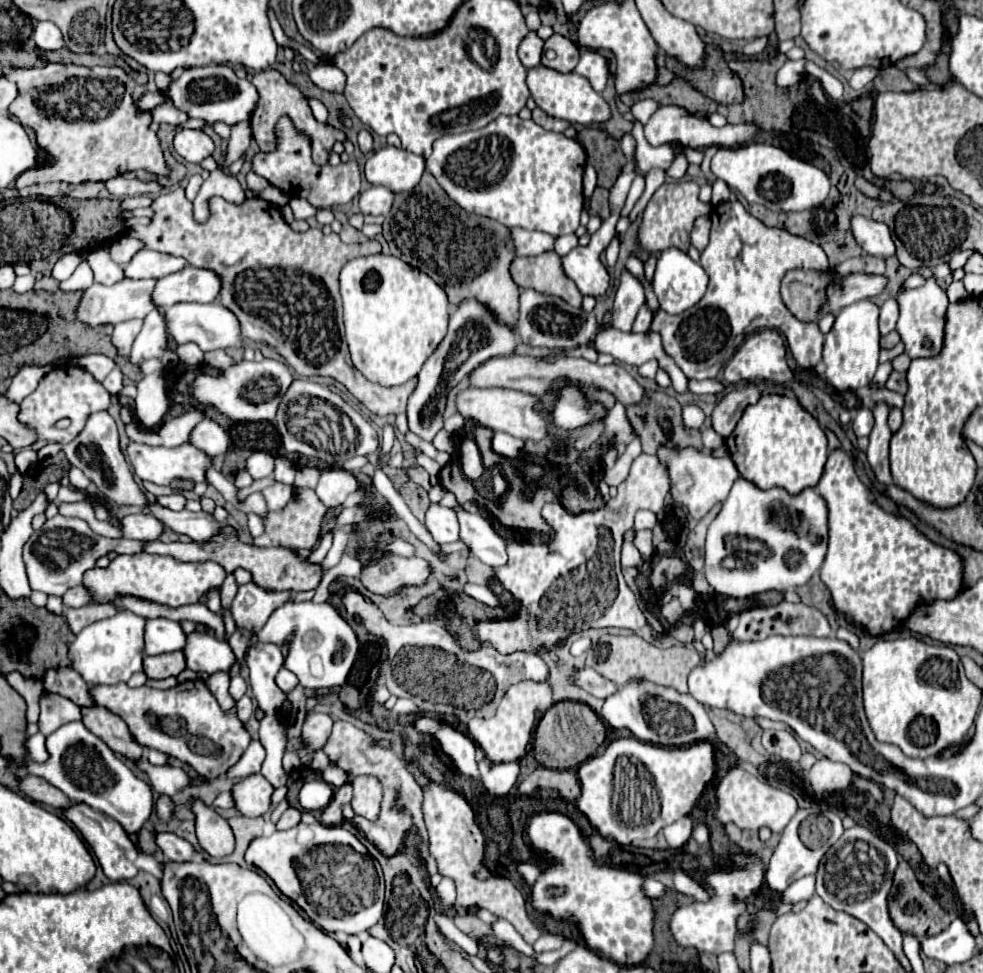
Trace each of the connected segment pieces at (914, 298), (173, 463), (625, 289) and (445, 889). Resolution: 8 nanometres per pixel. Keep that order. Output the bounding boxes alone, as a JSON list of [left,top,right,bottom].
[[897,278,949,358],[127,442,211,486],[613,270,645,332],[433,878,455,912]]

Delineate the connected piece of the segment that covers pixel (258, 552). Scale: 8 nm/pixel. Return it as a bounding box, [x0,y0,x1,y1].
[145,524,321,592]

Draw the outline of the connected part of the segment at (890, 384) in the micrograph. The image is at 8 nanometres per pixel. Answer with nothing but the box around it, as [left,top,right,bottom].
[885,372,905,394]

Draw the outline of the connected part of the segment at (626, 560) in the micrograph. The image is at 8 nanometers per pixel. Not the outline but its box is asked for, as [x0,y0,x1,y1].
[621,528,641,566]

